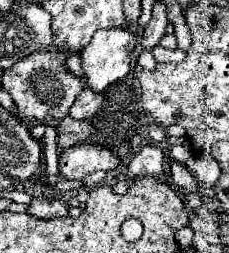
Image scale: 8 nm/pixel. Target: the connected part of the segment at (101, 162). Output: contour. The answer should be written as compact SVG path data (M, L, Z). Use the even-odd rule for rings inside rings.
M78 144L60 154L60 174L66 180L82 180L96 170L110 172L120 164L120 158L100 144Z

